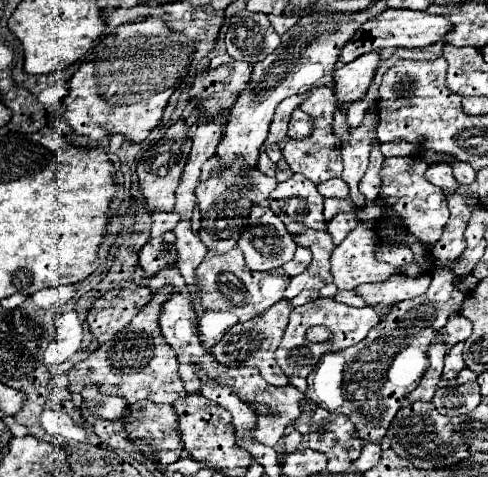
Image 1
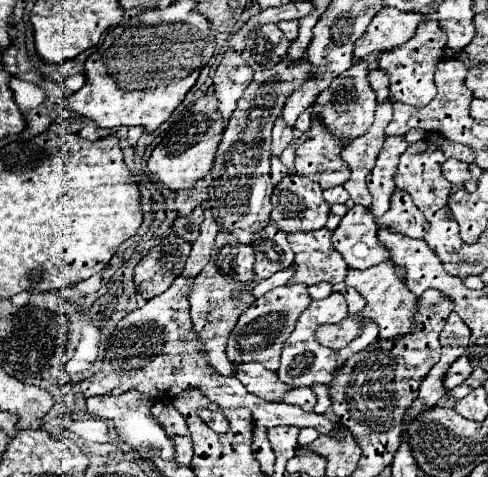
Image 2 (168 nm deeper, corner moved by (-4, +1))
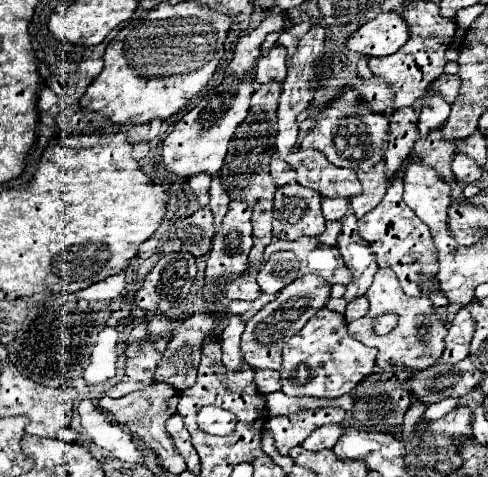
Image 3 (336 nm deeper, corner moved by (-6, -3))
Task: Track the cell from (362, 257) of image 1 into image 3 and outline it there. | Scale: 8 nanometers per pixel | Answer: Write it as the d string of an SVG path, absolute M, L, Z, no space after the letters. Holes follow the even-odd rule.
M378 269L378 273L374 275L372 285L366 291L366 297L370 301L370 309L362 319L356 319L352 323L348 323L348 333L358 339L360 343L368 345L368 347L376 347L378 349L378 367L386 367L386 365L406 365L408 369L426 369L430 365L434 365L438 361L438 357L444 351L444 337L448 333L446 325L434 315L432 309L432 301L428 297L408 297L402 289L398 279L392 277L394 271L392 269ZM384 313L394 313L398 315L398 325L388 333L388 335L376 335L372 331L372 319L376 315L384 315Z

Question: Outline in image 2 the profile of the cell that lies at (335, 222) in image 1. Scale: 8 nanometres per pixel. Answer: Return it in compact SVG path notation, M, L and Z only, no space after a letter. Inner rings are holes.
M352 207L332 233L332 243L350 269L368 269L390 259L390 253L376 237L378 225L366 207Z

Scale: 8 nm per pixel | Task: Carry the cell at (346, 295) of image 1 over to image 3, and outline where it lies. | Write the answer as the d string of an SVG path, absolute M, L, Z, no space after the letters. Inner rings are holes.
M356 297L356 299L352 299L352 301L346 305L344 317L346 317L346 321L350 323L350 321L354 321L354 319L364 317L366 311L368 311L368 299L366 299L366 297Z

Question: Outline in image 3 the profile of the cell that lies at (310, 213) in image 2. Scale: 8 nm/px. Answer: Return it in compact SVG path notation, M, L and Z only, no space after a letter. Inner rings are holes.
M298 183L280 187L274 197L274 235L288 241L302 235L322 235L326 219L322 215L320 201L320 193Z

